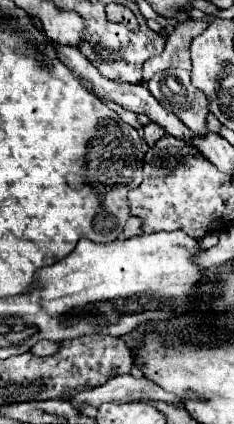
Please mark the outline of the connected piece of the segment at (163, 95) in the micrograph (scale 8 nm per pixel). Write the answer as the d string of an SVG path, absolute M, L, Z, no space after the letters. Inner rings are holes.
M160 70L148 80L148 90L158 102L162 102L162 106L166 106L166 110L176 114L190 130L206 130L208 102L202 90L192 86L188 70Z

